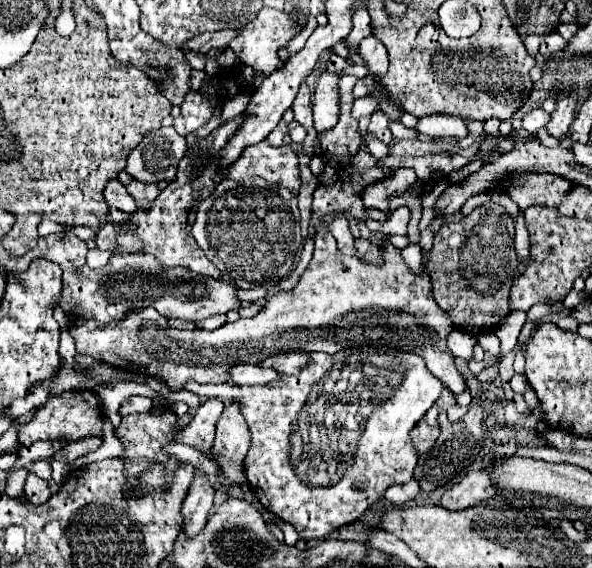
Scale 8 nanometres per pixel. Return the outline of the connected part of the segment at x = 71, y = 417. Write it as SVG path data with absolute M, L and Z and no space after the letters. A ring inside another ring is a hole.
M91 390L65 392L63 396L49 398L47 404L43 404L37 410L35 418L29 424L21 426L19 442L25 446L31 446L37 440L59 440L67 444L81 438L89 438L89 436L103 438L103 424L105 424L105 416L101 416L101 406Z

